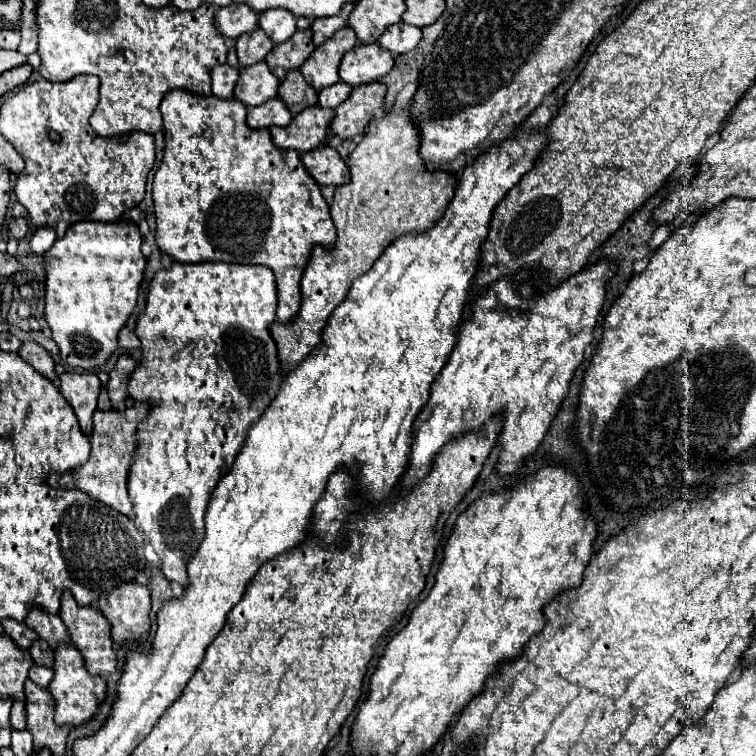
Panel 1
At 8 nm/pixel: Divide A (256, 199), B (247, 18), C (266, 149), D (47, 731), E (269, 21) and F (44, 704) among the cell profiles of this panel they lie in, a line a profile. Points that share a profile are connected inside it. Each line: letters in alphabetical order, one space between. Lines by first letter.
A C
B
D F
E

